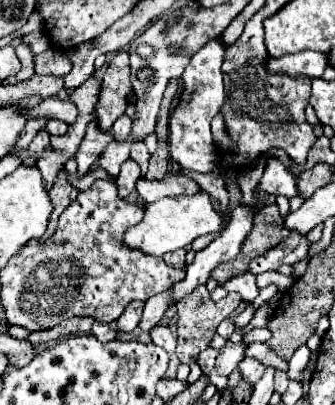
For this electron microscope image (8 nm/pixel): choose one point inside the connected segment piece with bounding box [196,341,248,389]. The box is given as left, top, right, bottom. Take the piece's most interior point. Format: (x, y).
(216, 365)

